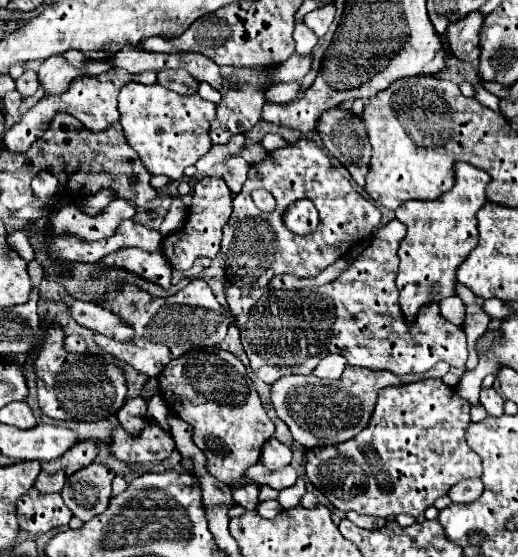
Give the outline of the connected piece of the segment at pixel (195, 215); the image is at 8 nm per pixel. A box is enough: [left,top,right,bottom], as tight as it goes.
[162,177,232,271]

